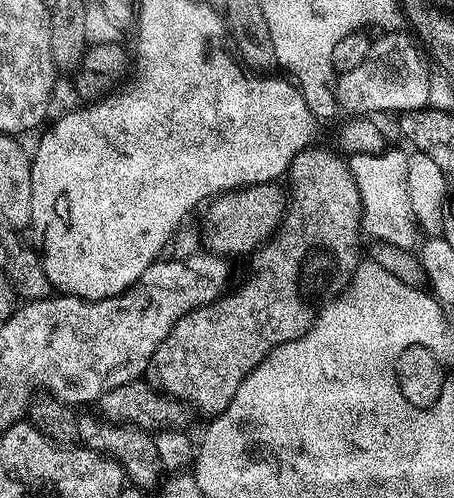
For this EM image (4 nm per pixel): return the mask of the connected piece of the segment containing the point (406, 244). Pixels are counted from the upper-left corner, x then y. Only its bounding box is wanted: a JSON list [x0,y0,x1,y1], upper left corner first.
[350,148,417,250]

